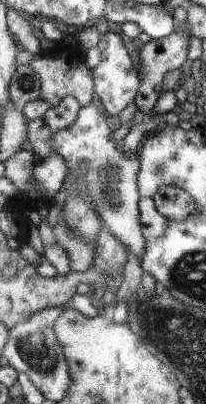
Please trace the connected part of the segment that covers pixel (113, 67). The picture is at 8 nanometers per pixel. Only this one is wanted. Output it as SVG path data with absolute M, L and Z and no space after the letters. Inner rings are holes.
M116 32L101 35L98 48L101 51L101 61L93 68L97 97L107 113L110 113L111 116L118 116L129 103L133 103L137 95L139 73L129 57L130 52L127 52L121 36Z

